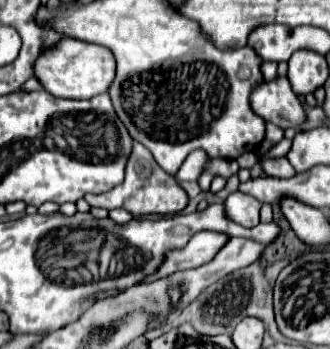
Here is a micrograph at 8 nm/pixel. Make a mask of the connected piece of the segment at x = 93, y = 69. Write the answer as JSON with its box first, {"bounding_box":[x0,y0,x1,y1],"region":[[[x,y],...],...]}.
{"bounding_box":[34,39,114,99],"region":[[[62,39],[56,45],[40,51],[34,61],[34,77],[42,83],[44,91],[62,99],[90,99],[98,93],[106,93],[114,79],[114,57],[100,45],[86,45],[74,39]]]}

